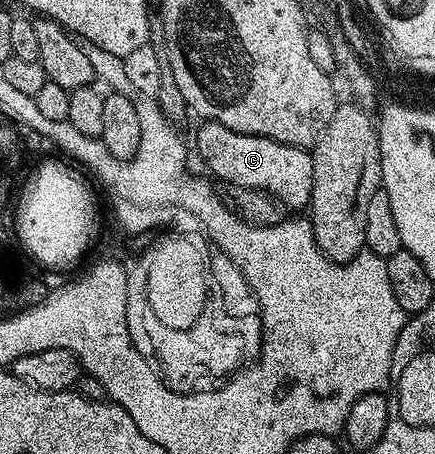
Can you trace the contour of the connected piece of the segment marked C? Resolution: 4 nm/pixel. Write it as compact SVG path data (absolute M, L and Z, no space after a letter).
M214 120L204 121L197 132L197 152L221 180L238 184L241 190L267 192L286 209L304 209L313 193L313 158L306 149L287 146L262 136L227 130Z

